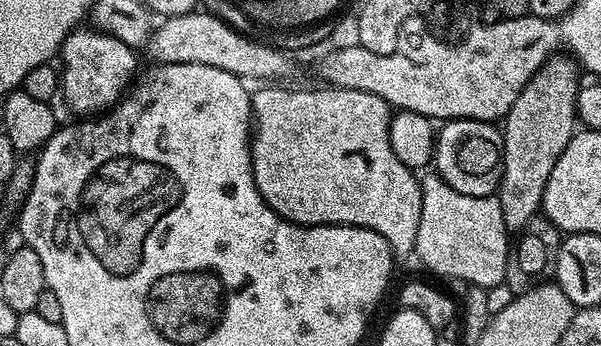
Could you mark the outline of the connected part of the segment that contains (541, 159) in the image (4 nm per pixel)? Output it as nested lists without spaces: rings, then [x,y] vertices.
[[[556,54],[544,64],[518,94],[502,121],[502,171],[498,199],[504,225],[522,230],[541,211],[550,170],[562,158],[562,150],[578,131],[576,96],[582,87],[575,60]]]

